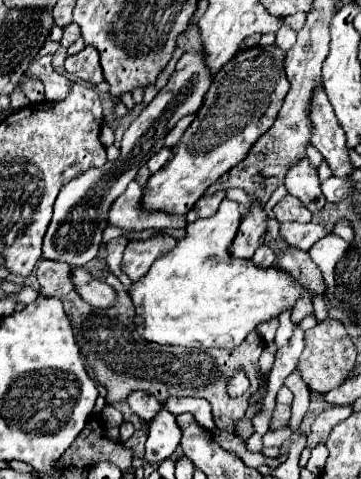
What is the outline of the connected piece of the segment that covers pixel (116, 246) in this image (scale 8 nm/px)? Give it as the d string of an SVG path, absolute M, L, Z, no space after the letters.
M120 236L109 241L106 244L107 250L106 262L110 270L118 277L118 279L124 285L125 291L128 293L132 285L132 282L130 281L128 276L122 271L121 268L122 258L127 244L128 240L123 236Z

